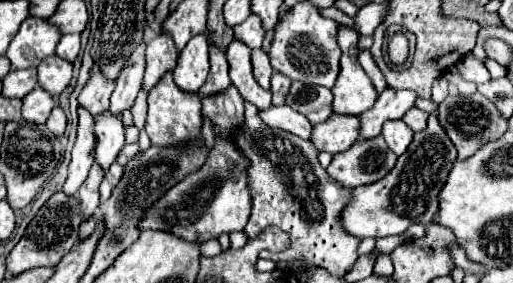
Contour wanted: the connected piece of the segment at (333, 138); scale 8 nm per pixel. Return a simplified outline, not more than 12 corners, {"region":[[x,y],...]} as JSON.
{"region":[[331,114],[313,126],[319,152],[339,154],[359,138],[359,118]]}

